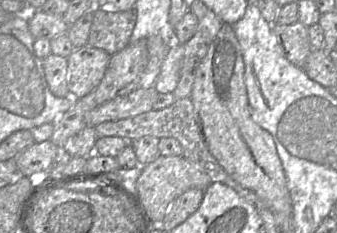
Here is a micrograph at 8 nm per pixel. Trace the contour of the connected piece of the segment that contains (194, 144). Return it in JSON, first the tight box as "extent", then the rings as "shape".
{"extent":[94,97,268,213],"shape":[[[190,97],[177,99],[173,104],[161,110],[150,110],[133,117],[102,122],[94,128],[98,138],[118,136],[126,139],[128,143],[143,136],[175,138],[182,146],[182,156],[203,170],[210,177],[212,182],[220,182],[234,189],[243,199],[253,205],[257,209],[258,213],[260,208],[268,210],[253,191],[244,188],[231,178],[224,168],[218,163],[216,158],[211,154],[205,142],[198,117],[195,113]]]}

